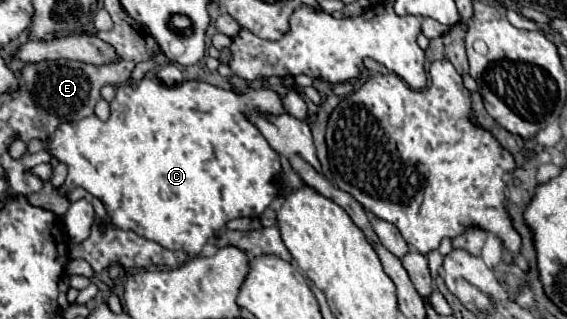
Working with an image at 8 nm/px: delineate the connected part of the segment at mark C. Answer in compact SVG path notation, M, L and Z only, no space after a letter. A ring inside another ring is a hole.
M148 74L136 88L124 84L116 90L106 122L92 114L74 124L60 124L50 140L28 140L26 152L46 150L58 162L66 164L68 174L58 192L66 196L72 188L80 186L88 194L100 198L112 226L132 230L168 250L200 254L206 240L226 228L230 220L252 214L260 216L280 194L280 186L276 184L282 170L280 156L270 148L258 128L246 120L250 110L270 114L284 112L278 94L268 88L250 88L244 94L234 94L232 90L222 90L198 80L166 86L162 80Z

